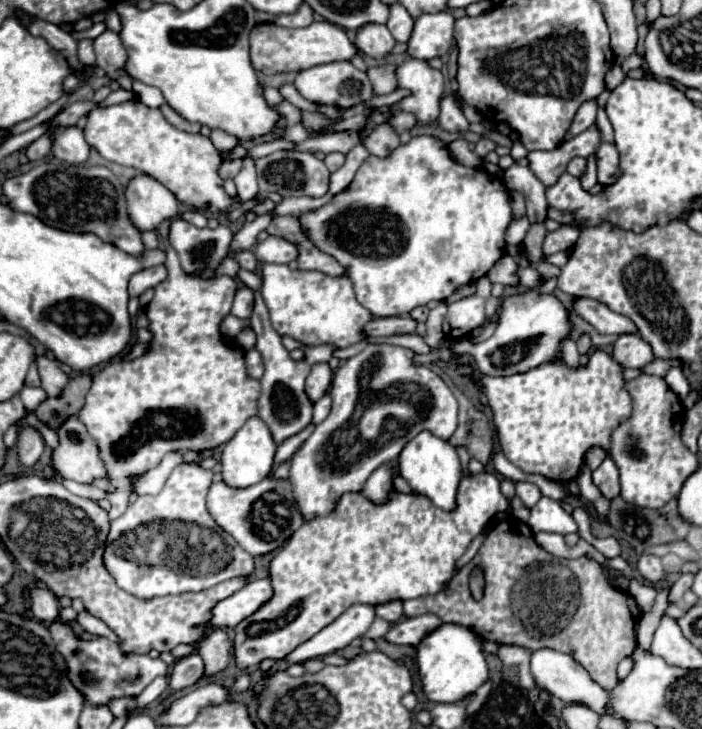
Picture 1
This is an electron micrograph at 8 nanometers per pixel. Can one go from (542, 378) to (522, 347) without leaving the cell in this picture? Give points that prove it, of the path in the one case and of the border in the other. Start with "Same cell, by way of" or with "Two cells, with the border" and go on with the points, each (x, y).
Two cells, with the border (485, 375), (491, 377), (510, 377), (514, 374), (523, 374), (528, 372), (528, 370), (537, 369), (538, 366), (545, 365), (546, 362), (563, 359)

